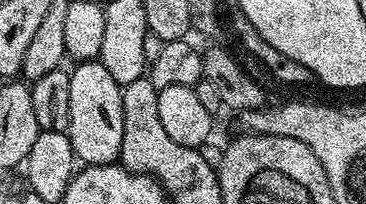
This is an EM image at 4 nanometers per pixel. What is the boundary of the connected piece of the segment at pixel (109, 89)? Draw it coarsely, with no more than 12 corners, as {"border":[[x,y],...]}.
{"border":[[100,59],[72,66],[73,156],[112,165],[123,147],[122,86]]}

